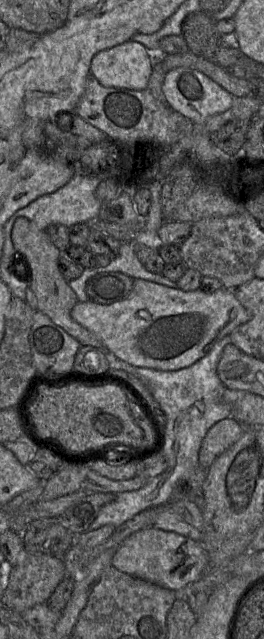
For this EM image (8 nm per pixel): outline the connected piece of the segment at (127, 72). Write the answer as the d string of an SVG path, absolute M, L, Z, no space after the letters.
M130 39L95 54L90 73L105 87L146 90L154 55L143 44Z

